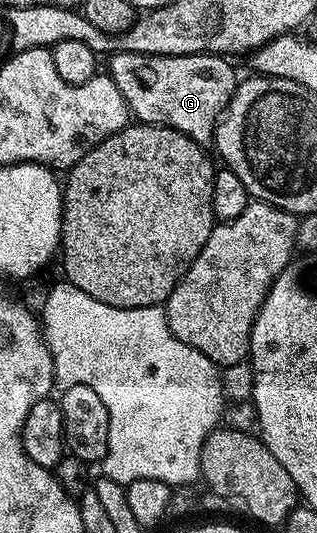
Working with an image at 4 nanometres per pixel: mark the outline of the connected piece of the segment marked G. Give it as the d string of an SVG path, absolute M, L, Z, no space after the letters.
M125 54L111 55L107 59L106 73L118 84L122 100L126 100L128 113L137 123L154 126L173 126L190 140L208 144L215 139L216 124L230 104L238 85L236 70L227 57L219 54Z

